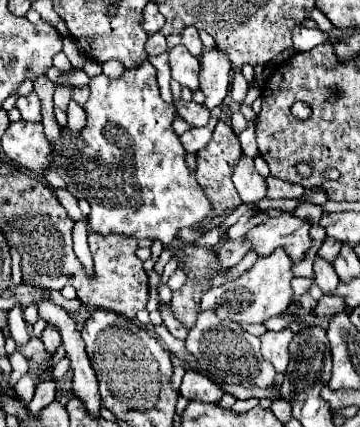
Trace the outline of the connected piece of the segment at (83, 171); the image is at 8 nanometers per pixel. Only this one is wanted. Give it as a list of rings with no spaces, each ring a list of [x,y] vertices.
[[[145,61],[137,69],[127,69],[119,79],[97,75],[91,79],[89,89],[91,95],[83,105],[87,113],[87,125],[81,129],[79,137],[73,137],[67,127],[61,129],[65,149],[59,151],[53,147],[53,161],[43,171],[43,181],[51,189],[67,189],[73,197],[85,199],[91,205],[89,227],[95,233],[123,233],[135,239],[159,239],[163,245],[169,245],[177,229],[197,225],[203,217],[207,217],[211,203],[207,201],[193,173],[187,169],[187,151],[171,127],[175,109],[171,109],[171,105],[165,103],[159,95],[153,65]]]

